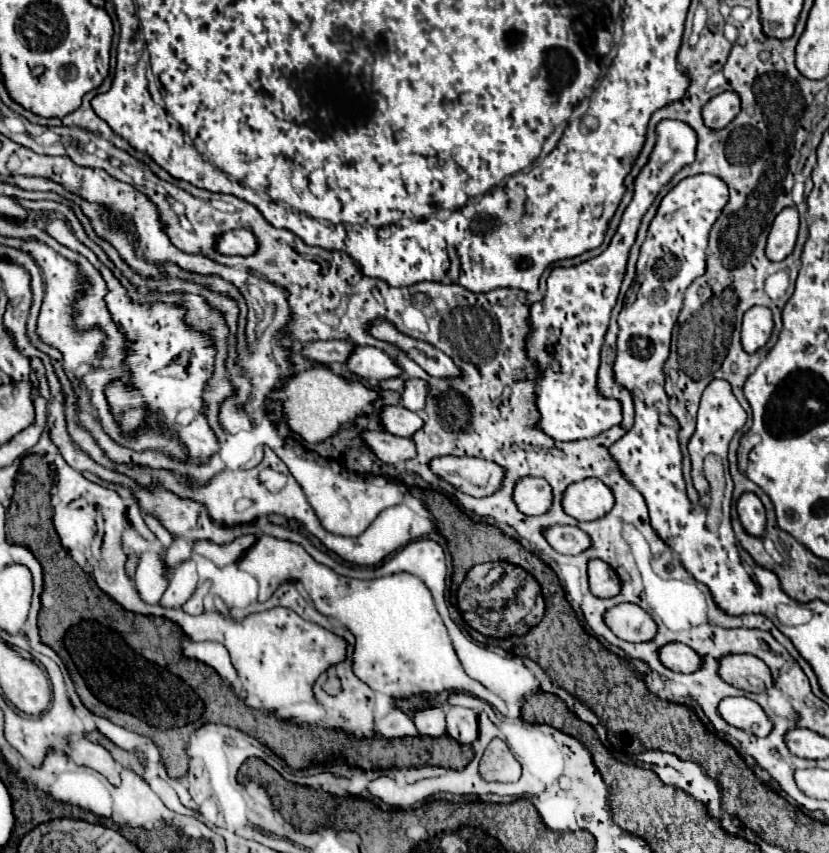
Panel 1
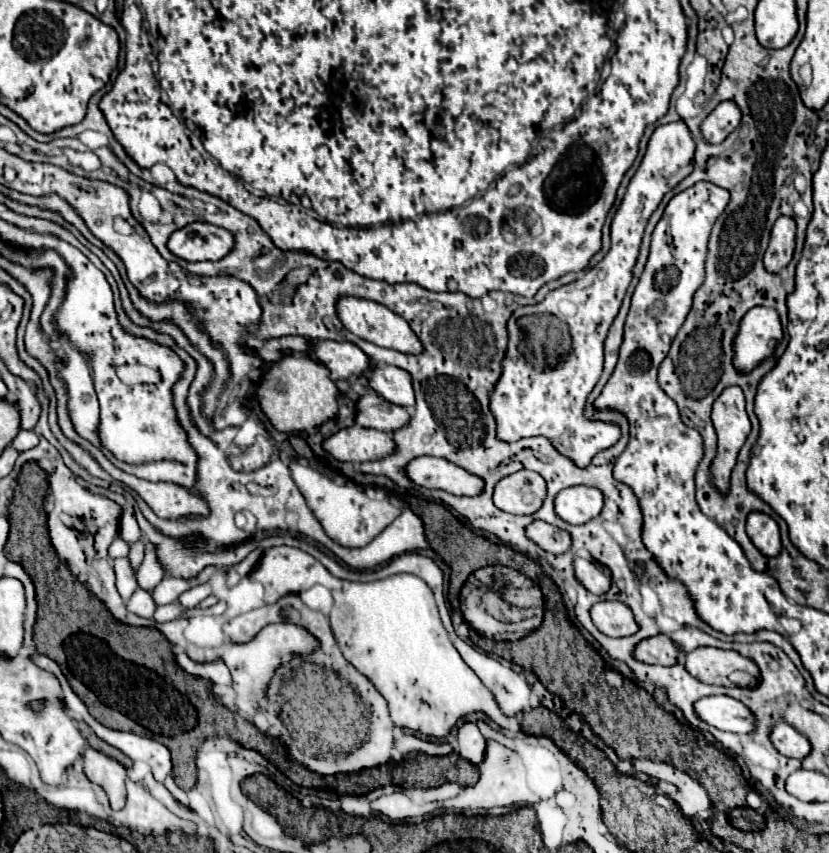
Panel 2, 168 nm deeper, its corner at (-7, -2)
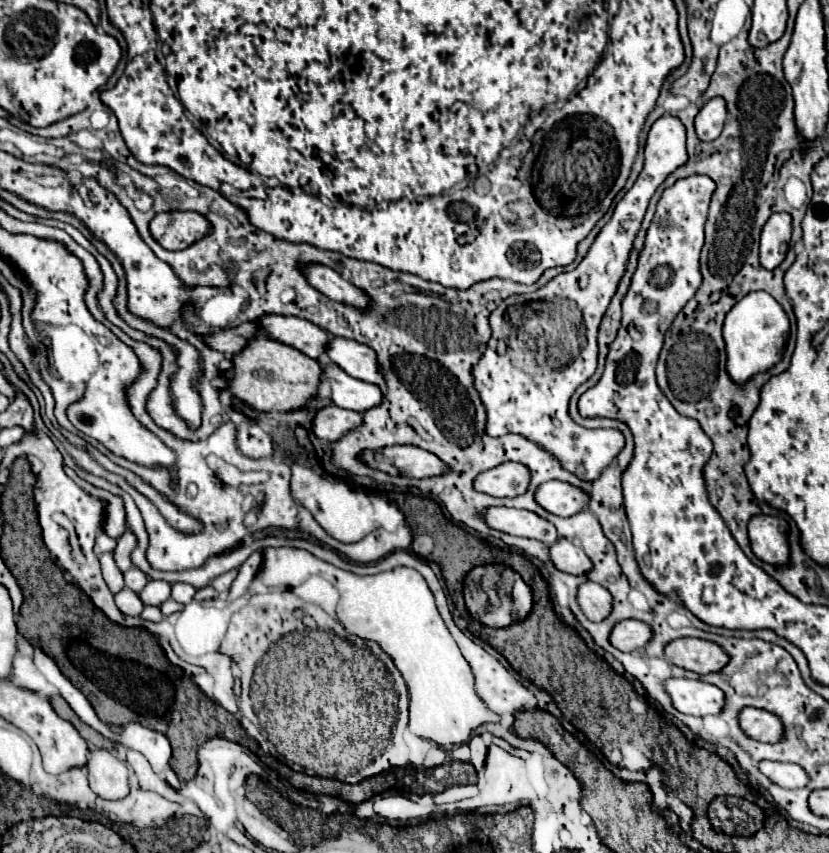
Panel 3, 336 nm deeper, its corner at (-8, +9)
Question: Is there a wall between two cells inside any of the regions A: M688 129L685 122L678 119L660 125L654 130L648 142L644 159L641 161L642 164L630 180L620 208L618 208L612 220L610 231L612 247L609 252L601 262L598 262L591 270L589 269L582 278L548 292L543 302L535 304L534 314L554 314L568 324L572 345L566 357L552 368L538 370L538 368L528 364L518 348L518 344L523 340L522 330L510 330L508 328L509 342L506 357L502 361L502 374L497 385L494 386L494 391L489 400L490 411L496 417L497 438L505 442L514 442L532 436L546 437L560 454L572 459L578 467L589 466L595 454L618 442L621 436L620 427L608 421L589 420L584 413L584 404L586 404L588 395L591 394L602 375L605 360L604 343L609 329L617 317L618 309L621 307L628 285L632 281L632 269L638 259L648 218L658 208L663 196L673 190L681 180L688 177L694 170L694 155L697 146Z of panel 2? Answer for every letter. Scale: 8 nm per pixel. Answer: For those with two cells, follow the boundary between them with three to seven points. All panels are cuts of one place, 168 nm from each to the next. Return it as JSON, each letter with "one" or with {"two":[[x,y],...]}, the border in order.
{"A":"one"}

